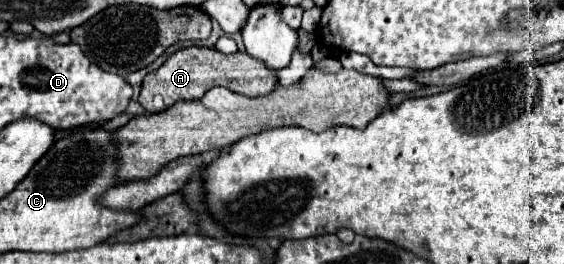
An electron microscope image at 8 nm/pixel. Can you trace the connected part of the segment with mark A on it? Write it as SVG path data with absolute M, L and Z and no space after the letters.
M186 47L176 51L166 59L162 67L156 71L148 73L142 83L140 91L140 105L150 111L150 113L160 113L170 105L176 105L178 101L194 101L200 99L208 89L222 85L234 93L246 95L246 97L258 97L258 95L268 95L274 91L278 85L276 71L270 69L264 61L258 61L250 57L246 51L236 51L236 53L220 53L218 49L208 49L208 47Z

